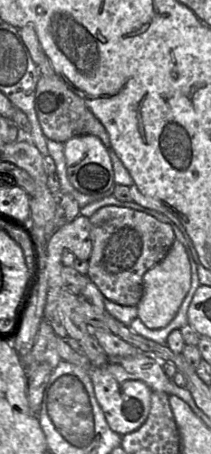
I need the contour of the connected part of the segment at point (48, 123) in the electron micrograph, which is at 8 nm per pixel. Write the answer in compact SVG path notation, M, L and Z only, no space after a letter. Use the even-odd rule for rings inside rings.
M58 75L40 76L36 87L35 110L47 139L65 143L72 137L90 134L98 137L107 150L113 149L104 125L86 106L83 99L74 93Z

